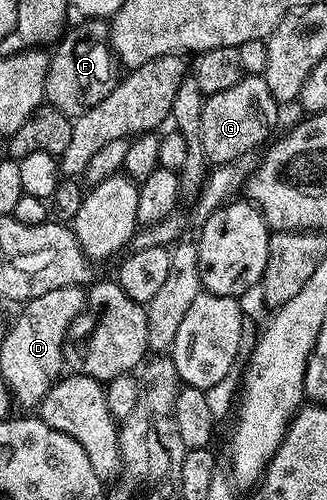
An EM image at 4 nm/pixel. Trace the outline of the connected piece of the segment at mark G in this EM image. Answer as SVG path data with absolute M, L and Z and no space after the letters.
M244 75L226 91L210 94L201 111L201 141L208 162L212 166L224 165L246 153L255 153L258 145L266 146L279 121L279 109L280 102L269 91L269 83L262 75Z

